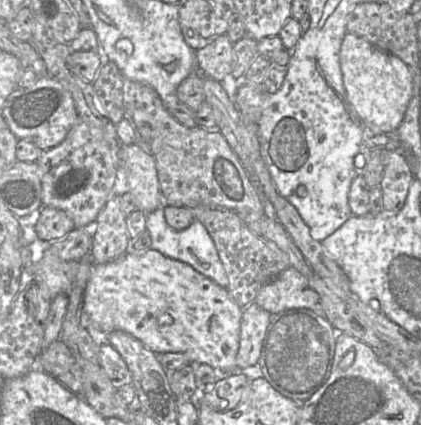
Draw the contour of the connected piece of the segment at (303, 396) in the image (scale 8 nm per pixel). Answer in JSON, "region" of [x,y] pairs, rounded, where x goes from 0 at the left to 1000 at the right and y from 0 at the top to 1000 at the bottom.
{"region":[[[698,725],[644,739],[610,854],[622,887],[672,932],[720,948],[781,889],[796,802],[798,779],[760,732]]]}

